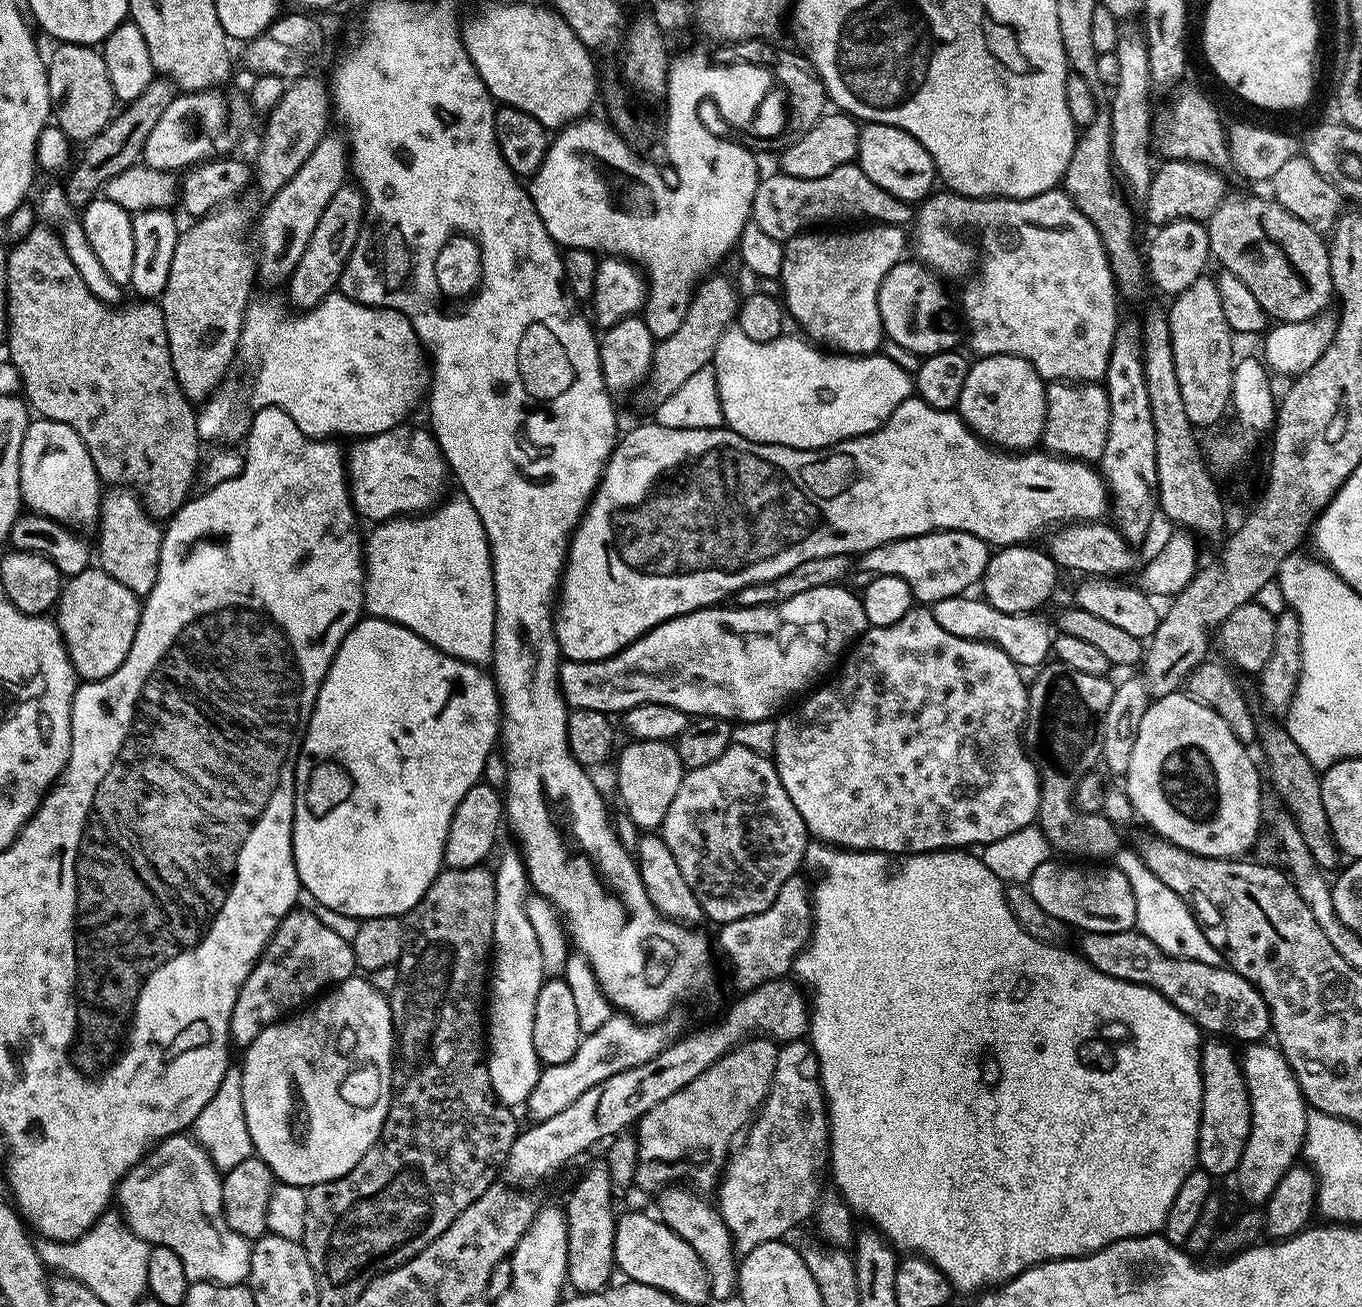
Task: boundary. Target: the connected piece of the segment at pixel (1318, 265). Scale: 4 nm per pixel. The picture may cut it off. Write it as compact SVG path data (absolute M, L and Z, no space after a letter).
M1229 193L1206 223L1211 257L1217 259L1225 271L1246 283L1271 319L1279 323L1312 320L1327 309L1331 299L1333 301L1327 241L1312 226L1294 218L1274 198Z

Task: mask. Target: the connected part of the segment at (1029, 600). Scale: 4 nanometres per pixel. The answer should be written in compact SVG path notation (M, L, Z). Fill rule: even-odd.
M1031 543L1000 546L989 555L982 581L983 599L996 610L1008 615L1030 614L1040 608L1052 596L1056 588L1056 563L1043 547L1032 548Z

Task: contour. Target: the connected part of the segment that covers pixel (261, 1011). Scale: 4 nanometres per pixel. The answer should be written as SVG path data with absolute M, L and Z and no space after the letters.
M297 906L286 914L286 918L280 920L280 925L274 930L266 950L258 958L254 970L242 982L242 990L234 1002L234 1010L230 1014L230 1030L228 1031L231 1043L243 1050L262 1034L271 1024L277 1020L285 1019L289 1014L303 1009L313 998L319 997L325 990L349 980L357 971L356 959L351 943L334 934L325 923L320 922L315 911L307 910L303 906Z

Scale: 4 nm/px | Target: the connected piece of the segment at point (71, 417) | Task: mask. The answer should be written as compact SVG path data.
M33 227L11 245L6 356L20 375L23 399L37 417L62 422L75 430L105 485L131 488L153 520L167 522L193 491L192 479L202 447L196 425L198 412L178 386L159 303L136 303L140 304L113 306L94 298L51 227Z

